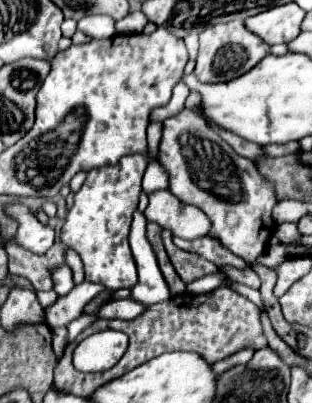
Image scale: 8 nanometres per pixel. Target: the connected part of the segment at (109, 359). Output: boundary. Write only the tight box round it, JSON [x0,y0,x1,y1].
[74,332,128,372]

